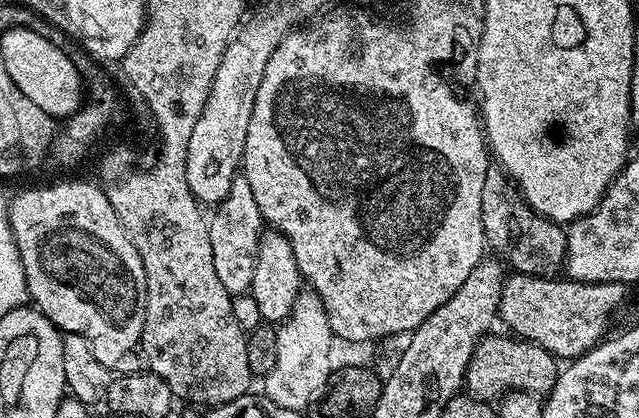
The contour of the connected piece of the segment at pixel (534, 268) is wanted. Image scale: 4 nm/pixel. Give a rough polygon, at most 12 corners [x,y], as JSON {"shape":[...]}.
{"shape":[[489,167],[484,239],[521,276],[565,267],[568,233]]}

